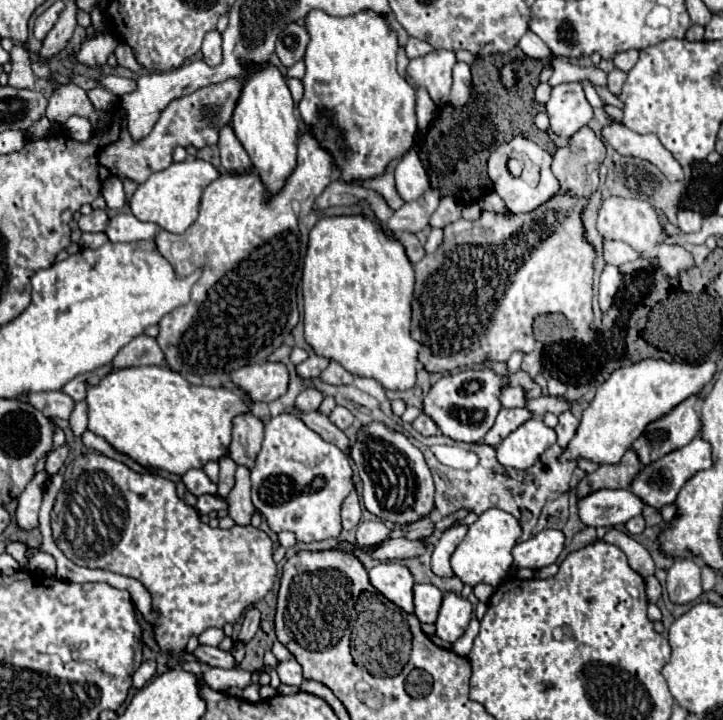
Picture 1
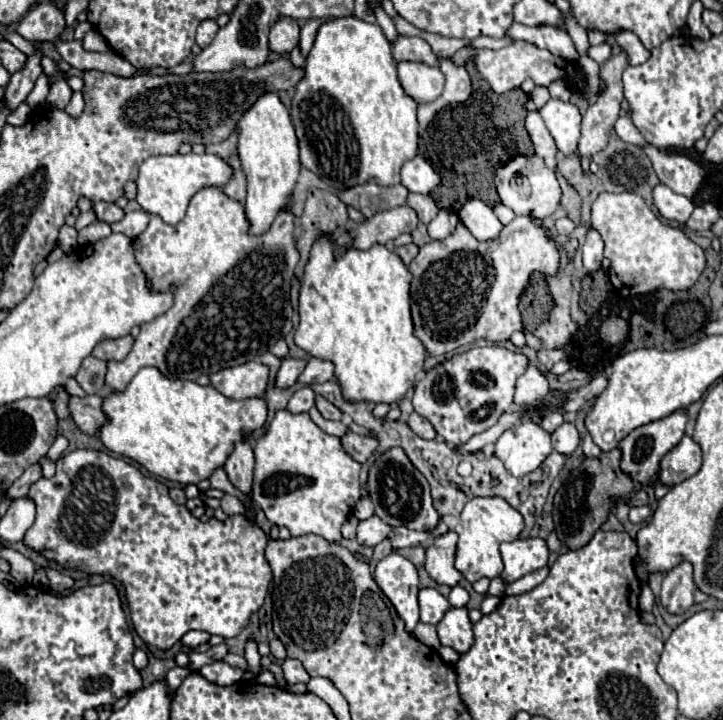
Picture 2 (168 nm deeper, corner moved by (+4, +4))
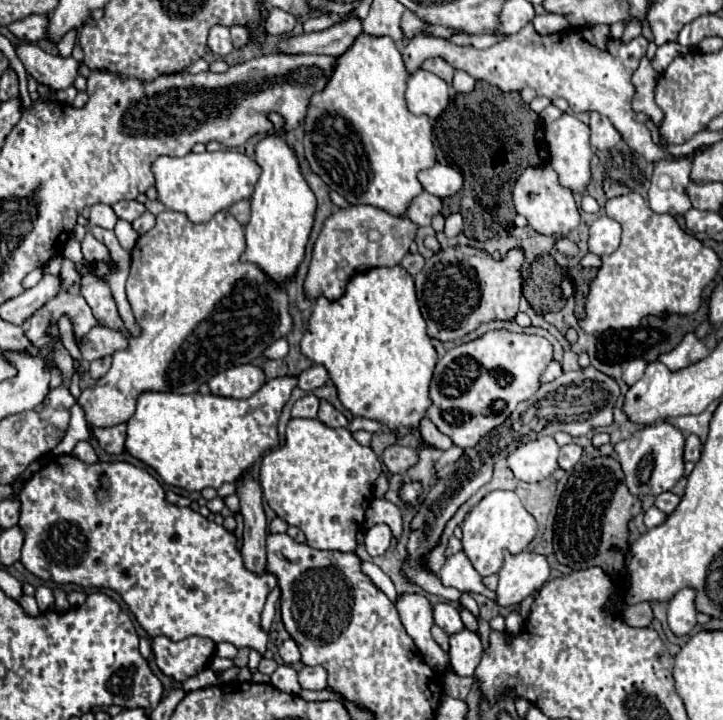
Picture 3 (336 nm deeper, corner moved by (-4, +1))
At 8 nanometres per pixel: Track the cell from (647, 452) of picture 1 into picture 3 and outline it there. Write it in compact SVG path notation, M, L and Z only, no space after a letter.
M655 423L635 431L629 439L613 445L617 459L627 477L627 487L631 495L659 495L671 491L675 483L683 477L683 445L685 437L679 429L669 423Z

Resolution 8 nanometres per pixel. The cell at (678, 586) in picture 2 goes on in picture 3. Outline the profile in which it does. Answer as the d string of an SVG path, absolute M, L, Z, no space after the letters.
M683 589L679 591L671 601L669 601L669 611L667 611L667 621L669 621L669 629L677 635L683 637L687 635L695 625L695 591L693 589Z

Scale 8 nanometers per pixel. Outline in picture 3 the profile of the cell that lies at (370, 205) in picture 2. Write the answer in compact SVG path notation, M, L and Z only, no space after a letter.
M421 193L417 195L417 199L413 199L409 211L407 211L407 217L417 223L419 227L425 227L425 225L431 225L431 219L441 211L441 205L443 201L435 195L429 195L429 193Z

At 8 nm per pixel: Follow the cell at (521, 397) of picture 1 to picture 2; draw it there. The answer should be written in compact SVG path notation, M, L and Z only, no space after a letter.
M529 366L527 372L515 384L513 400L517 406L531 406L531 404L543 400L547 396L547 392L549 392L547 378L535 366Z

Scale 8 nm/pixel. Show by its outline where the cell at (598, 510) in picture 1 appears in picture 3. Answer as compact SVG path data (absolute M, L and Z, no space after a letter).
M667 491L667 493L661 493L661 495L657 495L657 499L655 499L655 505L663 511L663 513L673 513L675 509L677 509L677 505L679 505L679 501L681 501L681 497L679 495L675 495L675 493L671 493L671 491Z

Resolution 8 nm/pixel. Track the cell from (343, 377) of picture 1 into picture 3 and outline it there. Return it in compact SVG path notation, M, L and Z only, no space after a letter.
M313 365L309 369L305 369L299 377L297 377L297 387L311 393L313 389L325 385L329 381L329 375L327 375L327 369L323 365Z

